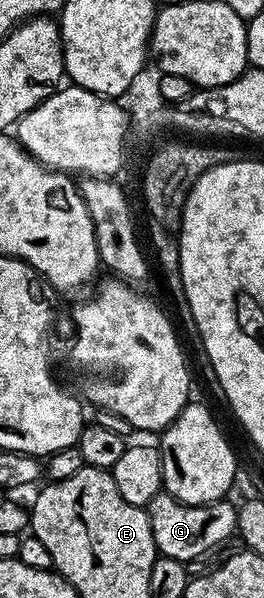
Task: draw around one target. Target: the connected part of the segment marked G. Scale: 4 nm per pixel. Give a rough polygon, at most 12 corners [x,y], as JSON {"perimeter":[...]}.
{"perimeter":[[163,490],[146,506],[157,553],[187,562],[237,535],[225,498],[184,504]]}

